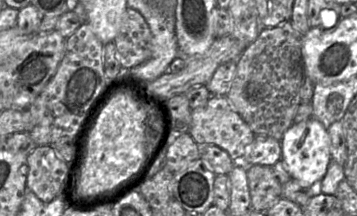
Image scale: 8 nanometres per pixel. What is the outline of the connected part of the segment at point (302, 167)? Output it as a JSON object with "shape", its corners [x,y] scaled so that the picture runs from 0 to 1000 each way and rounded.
{"shape":[[[868,551],[824,569],[784,648],[790,731],[818,824],[852,852],[891,856],[924,745],[924,625],[899,560]]]}

